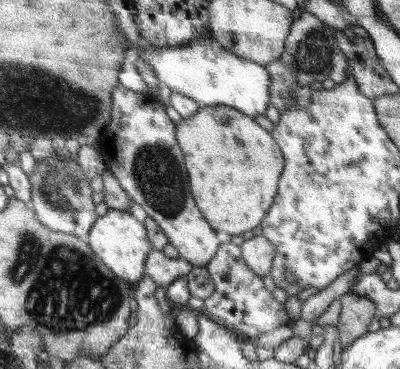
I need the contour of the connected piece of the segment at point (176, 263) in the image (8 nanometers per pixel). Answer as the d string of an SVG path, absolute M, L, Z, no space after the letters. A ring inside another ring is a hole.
M153 249L147 258L145 275L154 280L156 285L166 288L170 282L185 277L192 268L192 263L182 257L170 258L162 250Z

